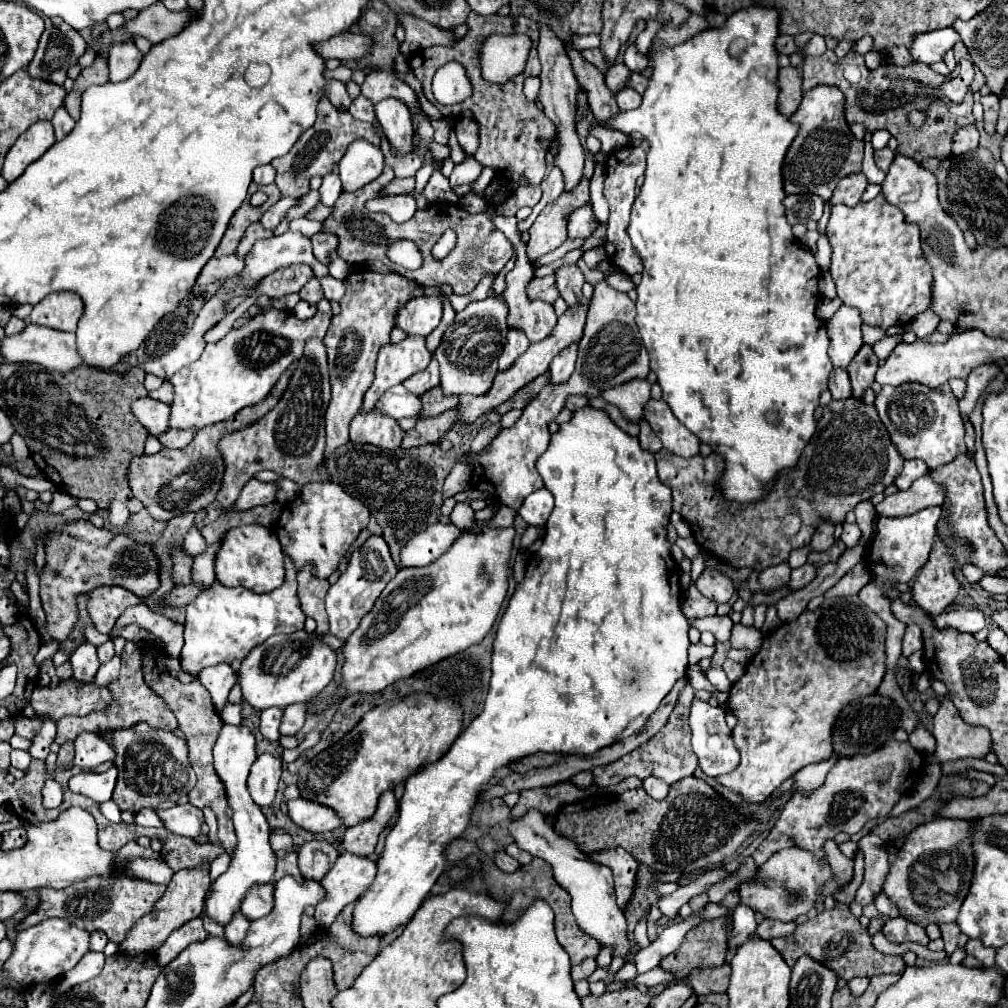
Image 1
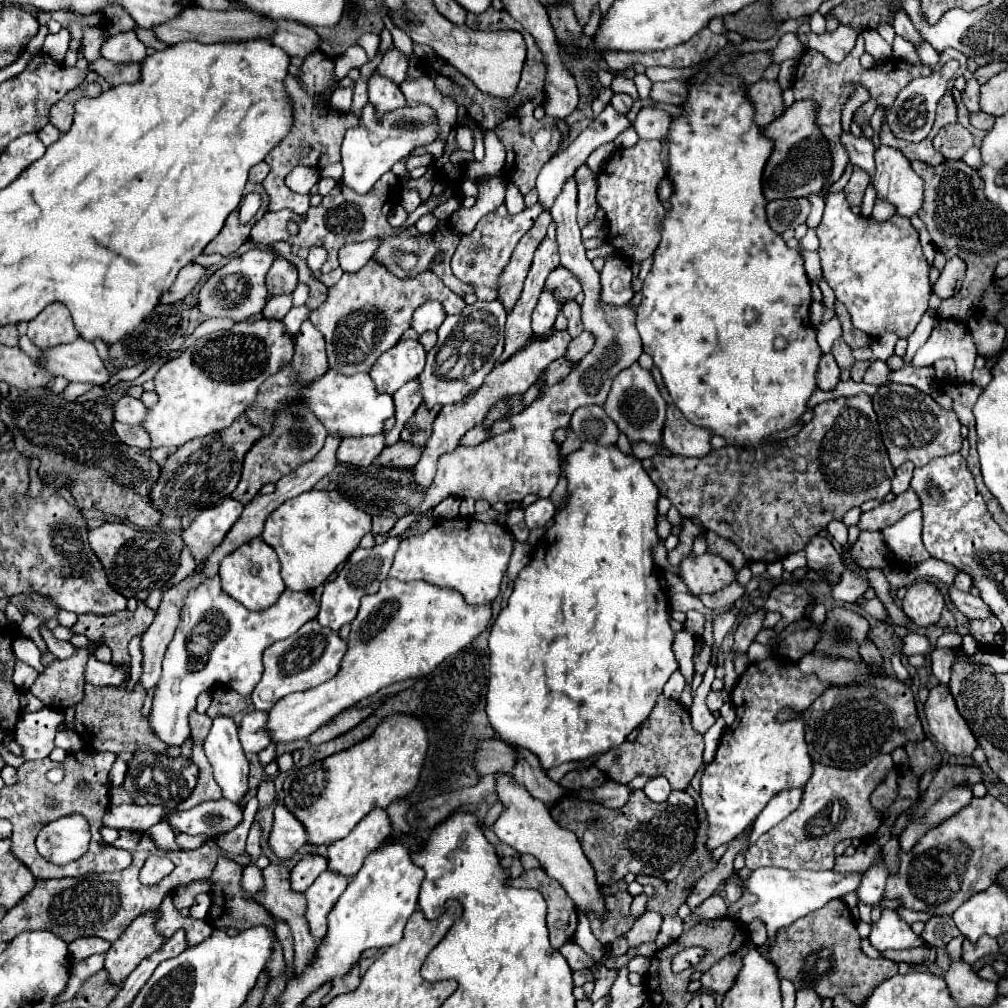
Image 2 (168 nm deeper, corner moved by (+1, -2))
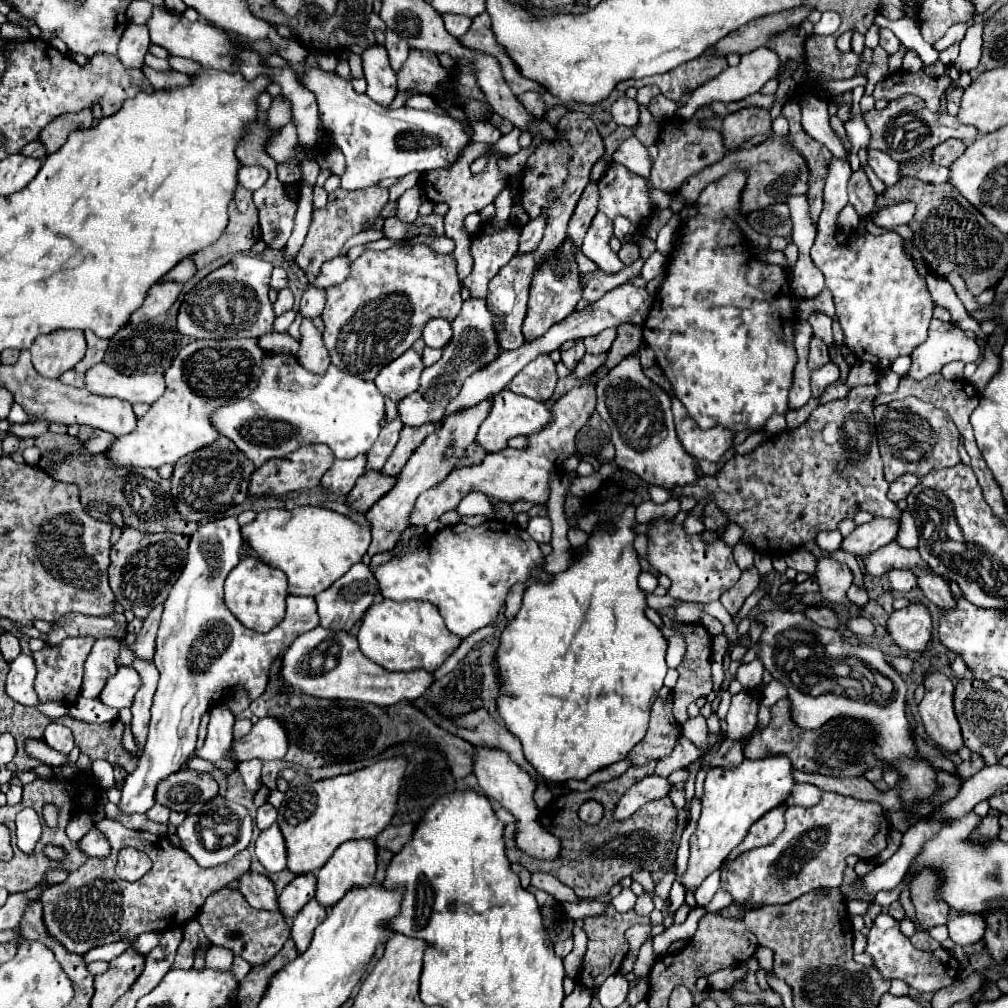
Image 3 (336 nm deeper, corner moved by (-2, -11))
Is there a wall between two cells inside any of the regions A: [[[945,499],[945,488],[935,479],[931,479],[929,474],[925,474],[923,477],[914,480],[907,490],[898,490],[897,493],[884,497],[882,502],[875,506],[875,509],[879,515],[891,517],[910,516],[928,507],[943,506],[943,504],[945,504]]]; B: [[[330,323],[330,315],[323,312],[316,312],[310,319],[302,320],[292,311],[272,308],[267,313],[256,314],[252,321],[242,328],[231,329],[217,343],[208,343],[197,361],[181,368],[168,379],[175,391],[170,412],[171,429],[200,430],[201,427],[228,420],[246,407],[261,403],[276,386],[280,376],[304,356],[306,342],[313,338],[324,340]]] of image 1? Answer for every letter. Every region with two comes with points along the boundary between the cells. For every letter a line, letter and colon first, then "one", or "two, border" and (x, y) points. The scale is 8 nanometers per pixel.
A: one
B: one

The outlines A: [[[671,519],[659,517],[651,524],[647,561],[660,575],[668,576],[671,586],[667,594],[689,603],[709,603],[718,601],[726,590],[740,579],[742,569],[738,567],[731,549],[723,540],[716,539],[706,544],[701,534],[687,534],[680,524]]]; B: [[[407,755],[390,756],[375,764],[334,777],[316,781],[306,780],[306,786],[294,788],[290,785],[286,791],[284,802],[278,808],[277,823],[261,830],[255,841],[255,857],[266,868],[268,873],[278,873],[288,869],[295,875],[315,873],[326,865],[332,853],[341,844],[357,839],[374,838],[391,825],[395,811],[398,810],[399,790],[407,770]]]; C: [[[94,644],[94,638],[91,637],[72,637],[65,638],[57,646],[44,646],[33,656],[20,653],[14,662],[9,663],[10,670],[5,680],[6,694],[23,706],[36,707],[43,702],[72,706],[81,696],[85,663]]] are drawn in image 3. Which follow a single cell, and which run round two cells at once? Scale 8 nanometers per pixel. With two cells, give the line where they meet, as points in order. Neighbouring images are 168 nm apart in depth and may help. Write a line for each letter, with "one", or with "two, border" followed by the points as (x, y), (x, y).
A: one
B: two, border (277, 822), (285, 843), (287, 868)
C: two, border (33, 656), (36, 668), (33, 689), (39, 702)

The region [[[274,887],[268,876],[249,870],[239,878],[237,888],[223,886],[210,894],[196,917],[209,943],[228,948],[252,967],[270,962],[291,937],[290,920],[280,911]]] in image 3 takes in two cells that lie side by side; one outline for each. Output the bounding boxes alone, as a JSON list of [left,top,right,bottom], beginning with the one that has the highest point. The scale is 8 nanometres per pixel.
[[238,870,281,913],[196,886,291,967]]

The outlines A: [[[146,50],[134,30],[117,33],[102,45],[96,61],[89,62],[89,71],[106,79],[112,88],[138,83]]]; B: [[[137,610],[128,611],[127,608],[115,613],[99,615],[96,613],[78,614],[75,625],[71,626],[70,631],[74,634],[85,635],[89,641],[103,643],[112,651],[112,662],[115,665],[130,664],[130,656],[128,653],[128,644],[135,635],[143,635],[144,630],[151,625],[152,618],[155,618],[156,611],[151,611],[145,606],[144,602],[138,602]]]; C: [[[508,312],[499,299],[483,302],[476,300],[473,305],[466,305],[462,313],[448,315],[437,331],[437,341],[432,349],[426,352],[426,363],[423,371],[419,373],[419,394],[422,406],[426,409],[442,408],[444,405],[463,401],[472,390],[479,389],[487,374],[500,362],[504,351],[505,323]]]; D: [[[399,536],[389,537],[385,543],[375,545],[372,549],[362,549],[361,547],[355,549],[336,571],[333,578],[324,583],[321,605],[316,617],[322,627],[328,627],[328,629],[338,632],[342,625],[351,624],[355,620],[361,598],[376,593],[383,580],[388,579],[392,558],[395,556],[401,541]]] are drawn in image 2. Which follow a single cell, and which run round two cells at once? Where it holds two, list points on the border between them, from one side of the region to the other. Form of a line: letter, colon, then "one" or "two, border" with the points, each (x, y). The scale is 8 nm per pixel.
A: two, border (100, 56), (112, 62), (141, 63)
B: one
C: one
D: one

